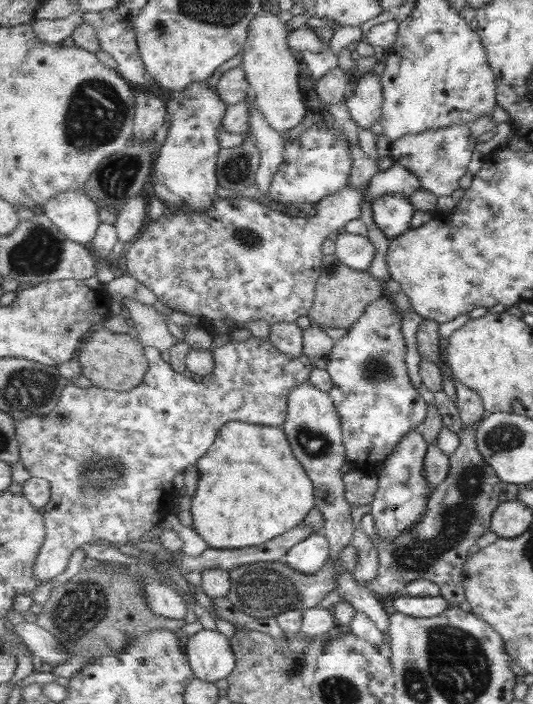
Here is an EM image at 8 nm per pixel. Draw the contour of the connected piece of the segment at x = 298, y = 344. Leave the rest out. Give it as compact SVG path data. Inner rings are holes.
M280 322L271 327L271 343L289 358L303 358L304 330L294 322Z

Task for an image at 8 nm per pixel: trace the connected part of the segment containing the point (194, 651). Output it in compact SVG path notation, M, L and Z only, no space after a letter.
M199 629L186 642L194 675L207 682L219 682L234 671L236 656L231 641L217 629Z

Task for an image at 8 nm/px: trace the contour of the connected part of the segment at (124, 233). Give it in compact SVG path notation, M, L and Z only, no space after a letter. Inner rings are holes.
M139 194L129 199L119 210L116 226L121 242L129 245L147 224L147 202Z

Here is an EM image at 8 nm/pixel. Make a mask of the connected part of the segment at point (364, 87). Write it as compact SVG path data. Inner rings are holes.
M370 70L361 76L355 89L347 96L352 119L363 129L370 129L375 122L382 119L382 108L385 102L380 74Z

